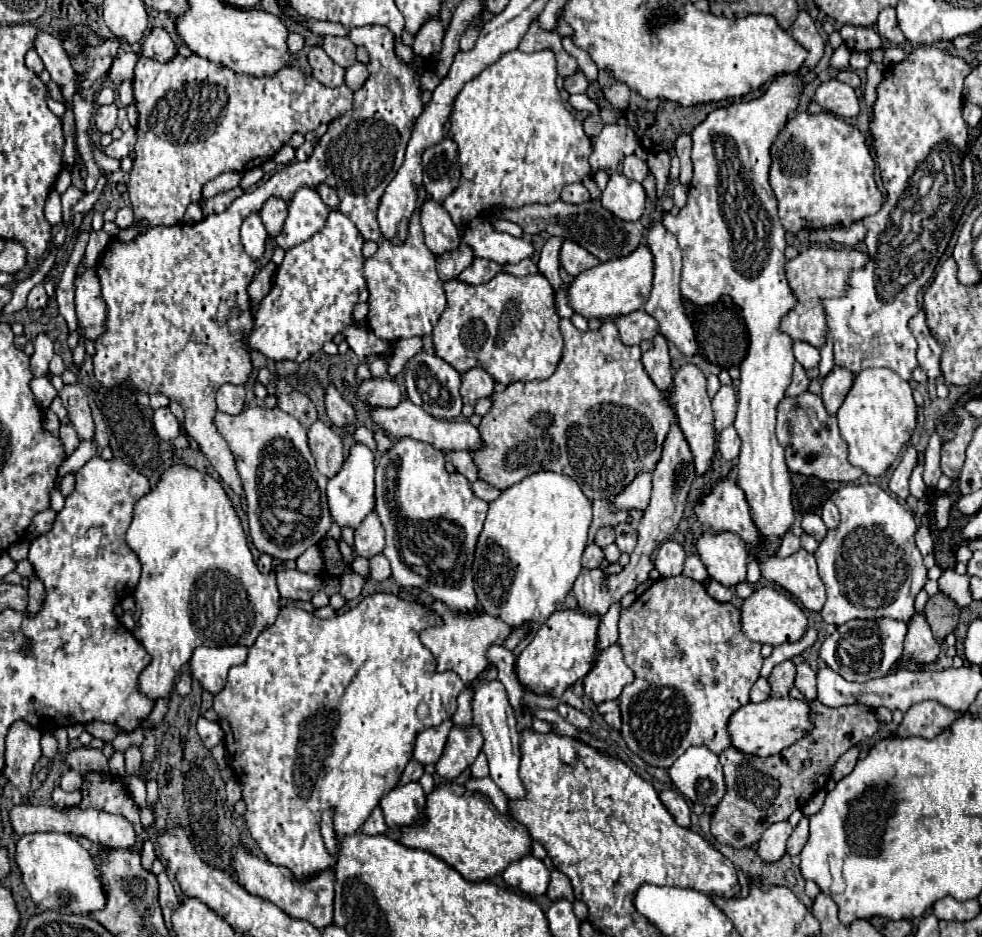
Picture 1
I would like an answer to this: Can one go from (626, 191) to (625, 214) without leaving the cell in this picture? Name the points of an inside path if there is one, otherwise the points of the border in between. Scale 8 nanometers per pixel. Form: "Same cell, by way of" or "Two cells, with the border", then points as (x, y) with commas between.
Same cell, by way of (623, 206)

